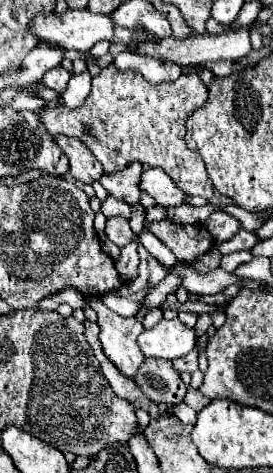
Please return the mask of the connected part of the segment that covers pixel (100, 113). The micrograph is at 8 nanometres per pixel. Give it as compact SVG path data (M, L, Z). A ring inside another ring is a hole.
M112 63L92 79L92 91L82 107L42 111L40 119L48 133L70 135L86 143L106 173L120 171L130 161L140 161L148 163L150 167L164 169L188 195L212 199L214 187L206 173L204 161L184 141L186 119L194 109L204 105L206 99L208 87L198 75L180 75L176 81L154 85L140 73L120 71ZM84 125L92 131L92 137L84 135Z

